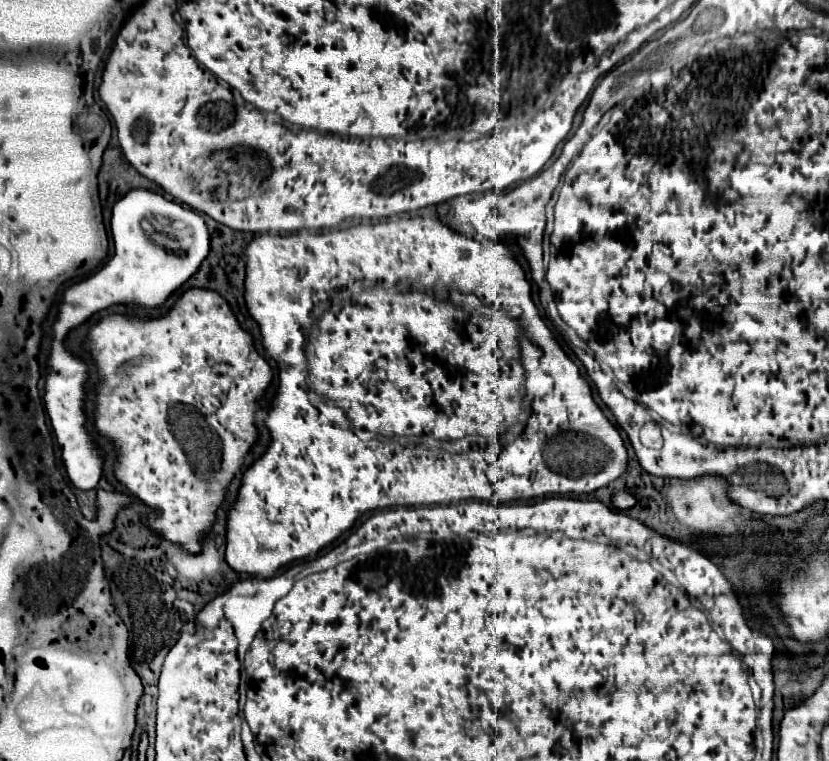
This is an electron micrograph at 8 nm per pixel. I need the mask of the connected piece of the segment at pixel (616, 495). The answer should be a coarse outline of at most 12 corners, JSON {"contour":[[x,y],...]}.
{"contour":[[626,491],[612,493],[616,509],[630,509],[636,499]]}

